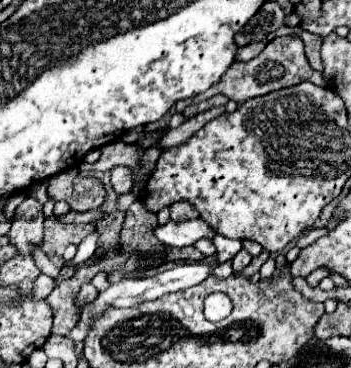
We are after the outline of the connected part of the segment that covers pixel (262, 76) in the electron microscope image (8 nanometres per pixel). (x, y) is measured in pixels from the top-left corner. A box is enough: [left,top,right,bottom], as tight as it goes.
[175,36,327,112]

